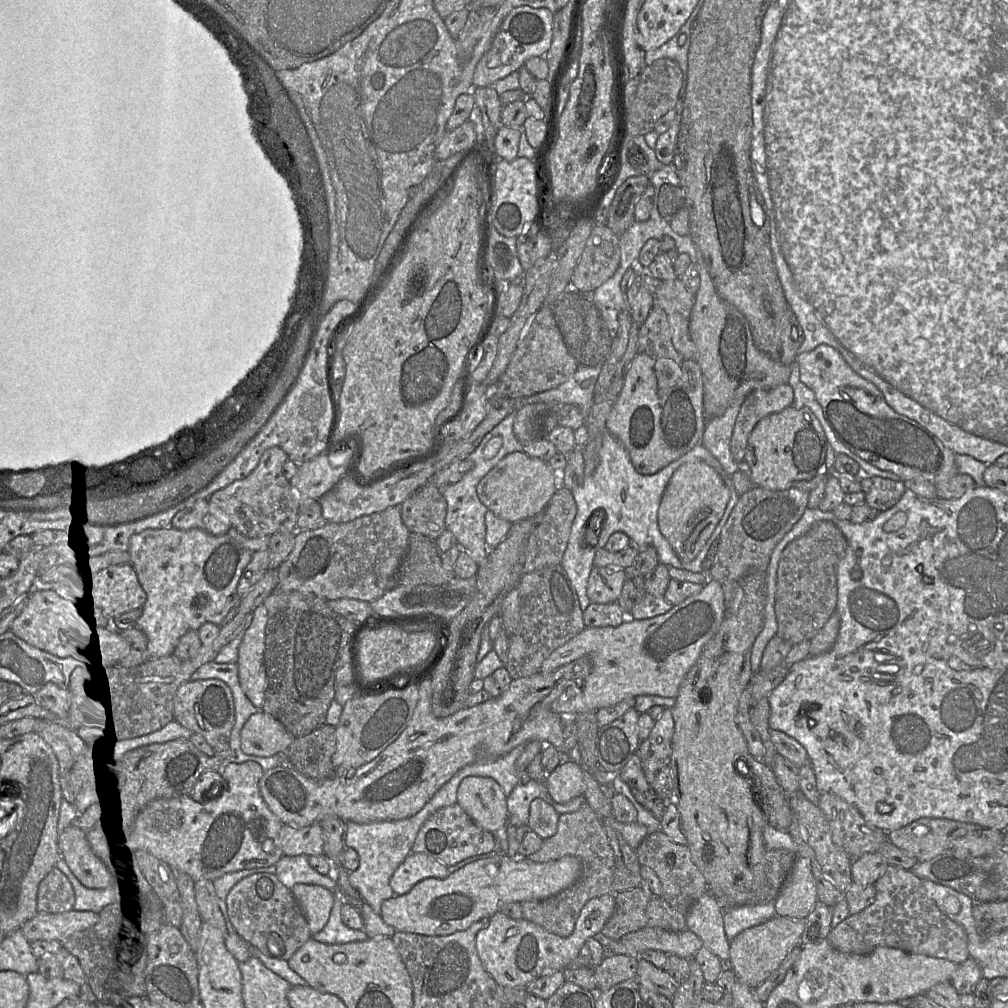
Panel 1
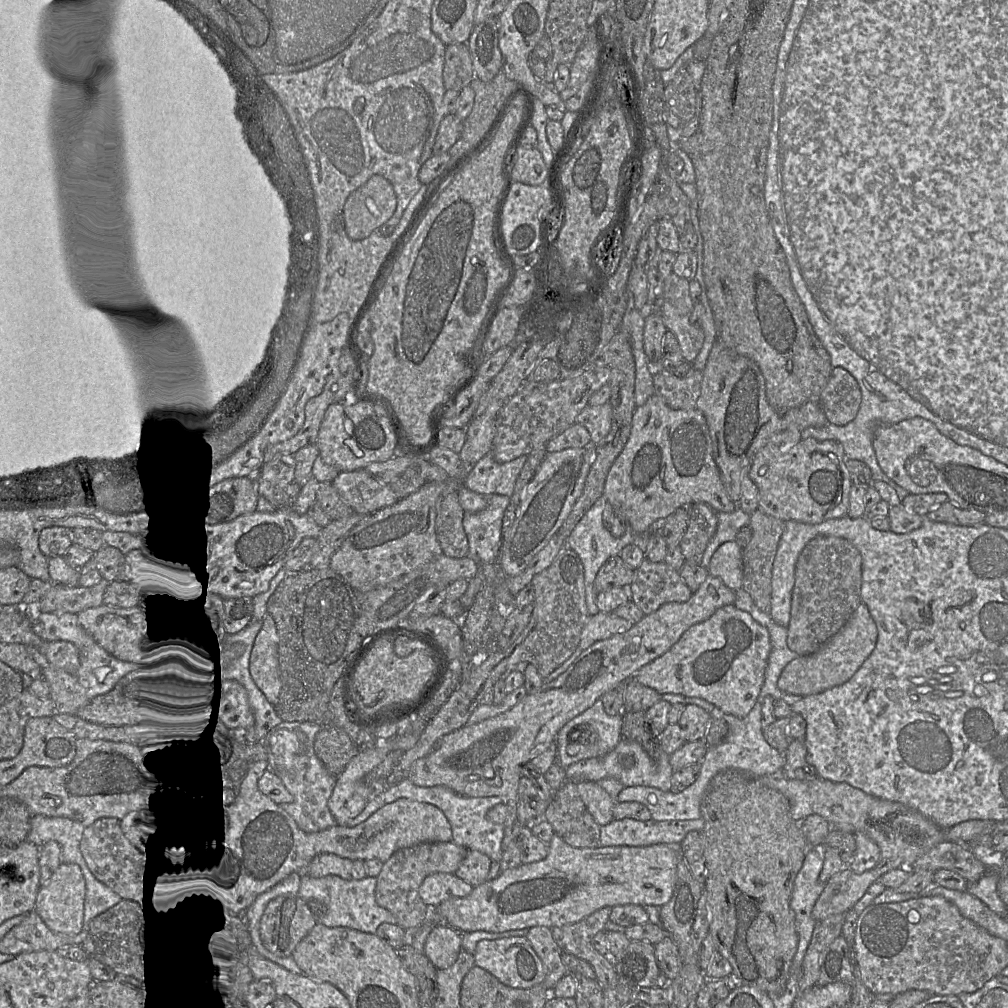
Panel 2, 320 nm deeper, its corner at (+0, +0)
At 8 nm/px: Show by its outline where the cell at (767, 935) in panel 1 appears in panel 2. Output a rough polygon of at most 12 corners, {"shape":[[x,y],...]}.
{"shape":[[842,868],[826,884],[812,917],[848,912],[881,877]]}

